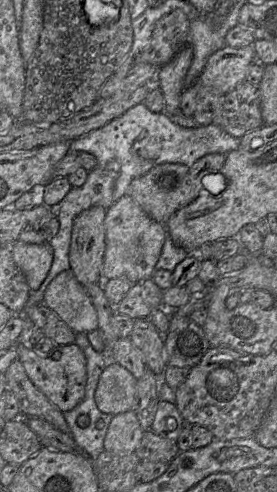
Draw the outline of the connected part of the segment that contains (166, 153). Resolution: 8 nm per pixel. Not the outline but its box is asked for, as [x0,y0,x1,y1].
[28,103,240,304]

